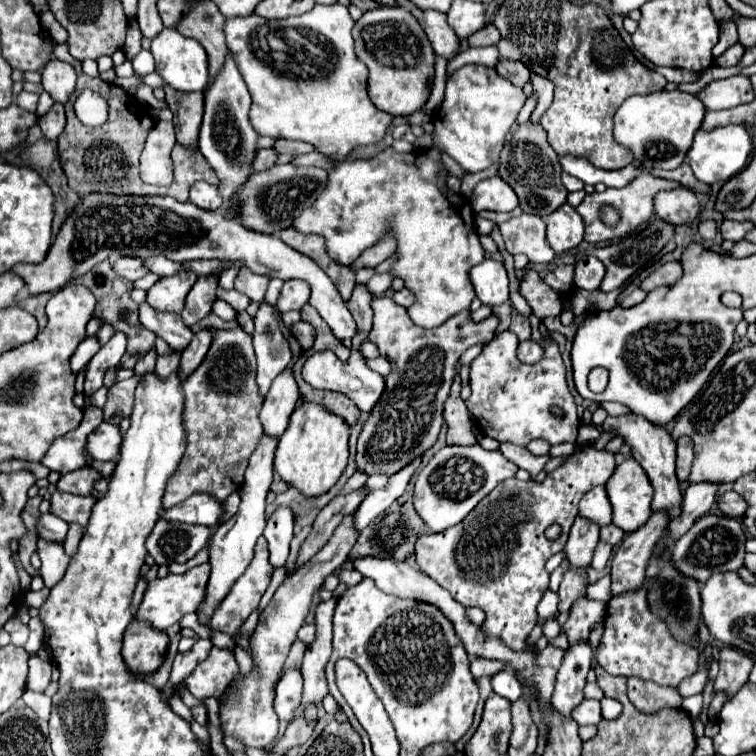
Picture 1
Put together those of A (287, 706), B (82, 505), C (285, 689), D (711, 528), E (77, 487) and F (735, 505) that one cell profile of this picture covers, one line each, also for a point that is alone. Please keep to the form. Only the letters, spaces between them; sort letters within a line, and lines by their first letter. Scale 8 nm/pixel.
A C
B
D
E
F

